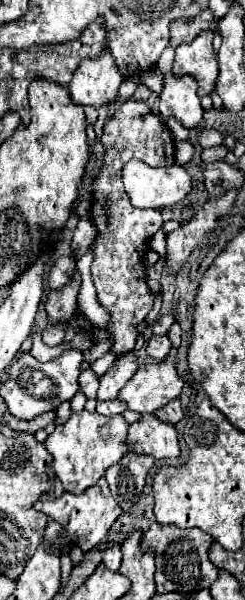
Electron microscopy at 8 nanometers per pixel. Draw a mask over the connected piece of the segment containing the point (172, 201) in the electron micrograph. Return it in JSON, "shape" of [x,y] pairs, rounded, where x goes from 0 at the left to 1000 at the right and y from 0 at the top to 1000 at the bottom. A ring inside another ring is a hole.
{"shape":[[[535,267],[502,280],[502,310],[551,347],[698,347],[780,320],[788,300],[747,277],[608,280]]]}

